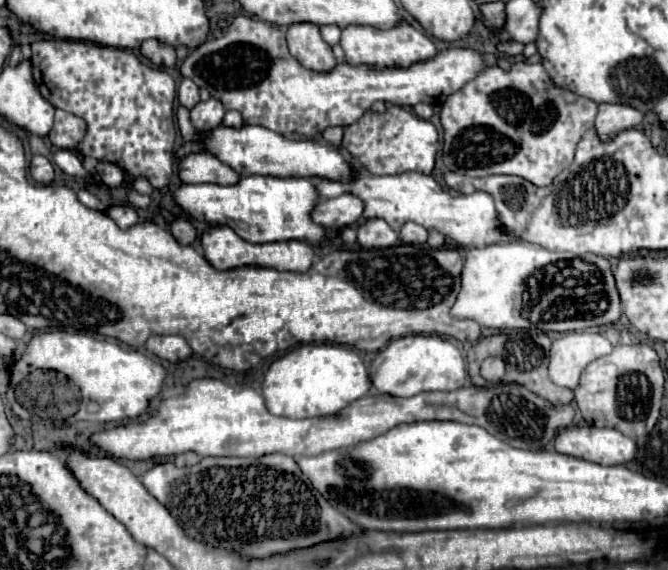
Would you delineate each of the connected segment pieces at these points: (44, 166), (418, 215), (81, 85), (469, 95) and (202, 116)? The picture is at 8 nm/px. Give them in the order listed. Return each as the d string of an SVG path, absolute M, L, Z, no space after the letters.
M33 155L29 163L29 173L37 183L51 183L53 181L53 165L43 155Z
M357 171L355 179L349 183L339 181L321 181L317 185L317 191L323 199L337 197L341 193L353 193L365 201L365 219L379 217L385 219L395 231L399 231L407 221L413 221L417 225L423 225L425 229L435 229L441 235L447 235L457 245L469 249L473 247L485 247L493 243L511 243L517 241L515 233L505 231L499 213L495 209L495 201L485 191L475 191L469 195L463 193L445 193L441 185L431 175L421 173L401 173L401 175L373 175L367 171Z
M41 39L31 43L31 65L33 77L39 93L57 109L69 111L87 123L87 133L83 141L75 147L79 155L95 157L99 161L111 161L119 165L131 177L145 177L153 189L163 189L169 185L173 175L173 101L175 101L175 81L169 73L147 67L129 49L103 47L83 41L65 39Z
M521 61L515 63L507 73L501 67L487 67L463 89L449 95L443 103L443 163L451 171L459 171L469 177L485 177L493 173L519 175L537 187L547 187L565 167L571 165L575 157L575 145L583 133L593 127L595 115L597 103L555 85L541 63Z
M209 99L209 101L201 101L191 109L191 123L195 129L199 131L213 131L221 125L221 119L225 115L223 103L217 99Z

